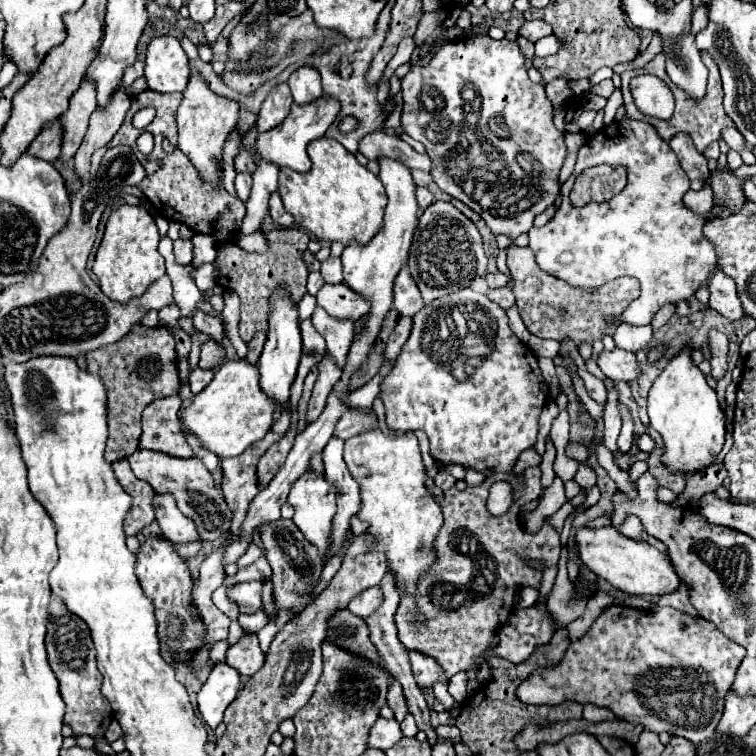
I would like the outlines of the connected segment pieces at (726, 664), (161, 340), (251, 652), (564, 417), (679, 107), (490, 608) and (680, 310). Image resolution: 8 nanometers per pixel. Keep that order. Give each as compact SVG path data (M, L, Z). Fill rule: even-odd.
M608 606L582 640L568 646L560 664L536 668L536 672L520 684L516 696L526 704L560 704L566 700L576 700L580 704L590 702L612 710L618 718L642 724L652 732L668 732L684 736L694 744L702 744L716 734L724 696L732 688L742 658L744 648L728 640L724 634L720 636L720 630L704 618L692 618L676 608L658 606L656 610L636 610L626 606Z
M136 324L124 340L116 344L108 344L94 352L86 354L88 372L98 374L104 380L104 388L108 392L108 444L104 452L104 460L114 462L128 458L140 440L140 414L142 410L158 398L176 396L180 388L178 368L176 368L176 340L168 328L156 326L146 328Z
M244 634L226 652L226 662L234 666L242 676L252 676L264 664L264 652L260 650L256 634Z
M564 408L564 410L560 410L560 414L558 414L558 418L554 420L552 430L550 430L550 438L552 438L552 442L554 442L554 446L556 446L556 452L558 452L556 460L568 458L568 456L564 456L564 448L566 448L566 444L568 444L568 432L570 432L570 422L568 422L568 420L570 420L570 418L568 418L568 410Z
M702 50L702 58L704 58L704 64L706 64L706 66L708 66L708 70L710 70L710 76L708 76L708 90L706 90L706 94L704 94L704 100L688 100L688 96L684 96L684 92L680 92L680 88L676 88L676 84L672 84L672 82L668 80L668 74L666 74L666 60L664 60L664 54L662 54L662 52L660 52L660 54L656 54L656 56L654 56L646 66L644 66L644 68L640 68L640 70L628 70L628 72L624 72L624 74L622 74L624 108L626 108L628 116L632 116L632 118L636 120L652 122L652 126L656 126L658 134L660 134L664 140L670 140L670 138L672 138L674 134L678 134L678 132L686 132L688 136L692 136L694 146L696 146L696 150L698 150L698 152L704 152L712 142L716 142L716 140L720 138L720 132L722 132L724 128L734 126L734 124L732 124L732 120L728 120L728 114L724 112L724 106L722 106L724 90L722 90L722 80L720 80L718 64L716 64L716 60L712 60L712 58L708 56L708 52L704 52L704 50ZM640 74L654 74L654 76L660 76L660 78L670 86L670 90L674 92L674 98L676 98L676 110L674 110L674 116L672 116L668 122L658 120L658 118L653 118L652 116L646 116L636 108L636 104L634 104L634 98L632 98L632 92L630 92L630 86L628 86L628 84L630 84L630 80L632 80L634 76L640 76Z
M530 466L522 474L514 476L506 472L494 472L482 484L468 486L464 492L450 488L444 492L444 500L438 500L444 512L444 524L434 542L438 560L418 580L416 598L402 596L396 610L396 626L400 642L408 650L418 650L436 658L448 678L460 670L472 668L476 658L494 642L498 630L506 624L514 610L516 592L526 586L540 590L544 570L558 564L560 534L552 530L550 518L544 518L536 534L522 526L522 506L538 498L542 490L540 476L540 466ZM498 480L508 480L514 488L514 506L504 516L492 516L486 508L488 490ZM530 560L540 562L542 568L530 566ZM480 576L486 582L484 590L476 580ZM464 590L468 590L470 596L466 602L456 606L454 596ZM414 612L426 614L428 624L422 626L414 622Z
M695 299L695 303L692 303L691 301L680 301L676 303L676 314L679 316L687 316L689 314L698 312L700 310L704 310L708 308L707 306L704 306L703 304L701 304L700 302L698 302Z

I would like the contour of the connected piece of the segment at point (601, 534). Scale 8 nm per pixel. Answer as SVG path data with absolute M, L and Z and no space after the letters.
M580 526L576 530L576 544L582 564L588 566L598 578L610 582L614 588L626 594L660 596L666 592L674 592L680 584L680 578L676 576L670 560L664 554L660 554L648 542L622 536L614 526L604 526L604 528Z

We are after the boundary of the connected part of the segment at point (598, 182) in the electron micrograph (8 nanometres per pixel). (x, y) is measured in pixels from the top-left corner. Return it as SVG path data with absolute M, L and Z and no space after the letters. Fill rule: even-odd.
M594 166L576 176L570 200L574 206L588 202L606 202L626 186L626 170L612 166Z

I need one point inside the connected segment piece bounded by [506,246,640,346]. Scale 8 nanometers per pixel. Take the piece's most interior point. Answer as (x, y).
(550, 309)

